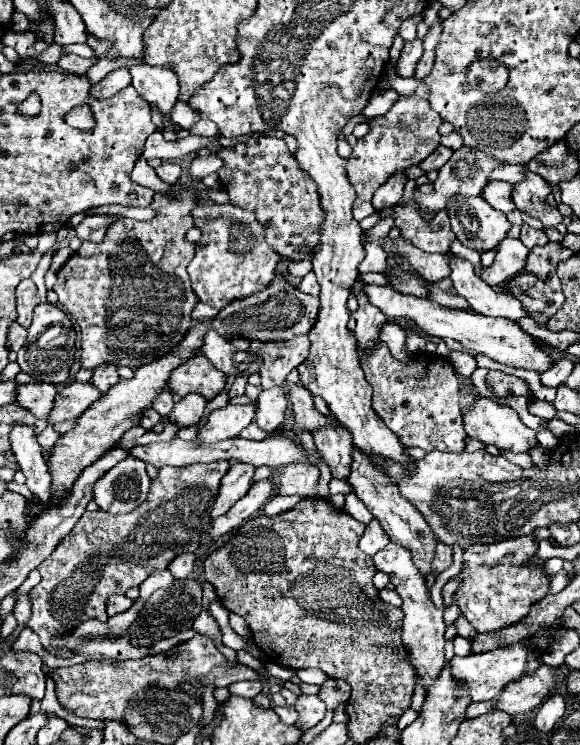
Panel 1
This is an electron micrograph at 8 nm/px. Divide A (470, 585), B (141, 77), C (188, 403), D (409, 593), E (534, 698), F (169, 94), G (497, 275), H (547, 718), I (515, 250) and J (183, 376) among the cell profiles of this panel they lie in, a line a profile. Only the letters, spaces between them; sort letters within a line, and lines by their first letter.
A
B F
C
D
E
G I
H
J

